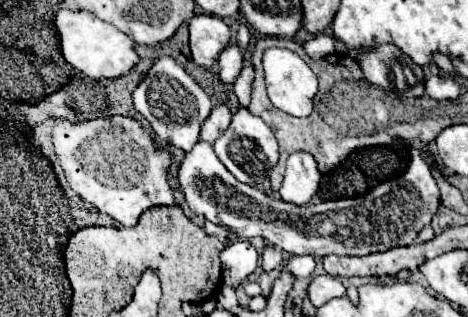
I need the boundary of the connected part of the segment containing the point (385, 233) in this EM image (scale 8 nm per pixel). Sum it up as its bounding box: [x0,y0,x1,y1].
[178,141,440,255]

